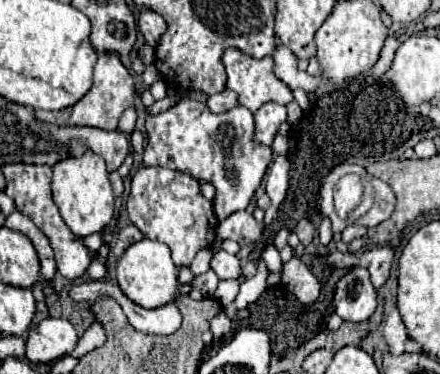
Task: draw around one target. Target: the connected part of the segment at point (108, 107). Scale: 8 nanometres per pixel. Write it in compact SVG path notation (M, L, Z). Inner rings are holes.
M101 54L97 58L95 66L95 80L91 90L71 108L63 108L57 112L47 112L47 110L35 110L35 118L41 122L51 122L57 126L95 126L101 130L117 130L119 116L133 106L133 96L135 96L135 84L129 74L129 70L121 64L117 54Z

